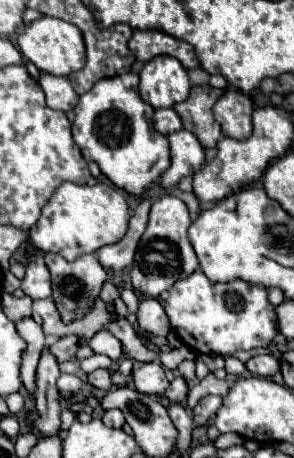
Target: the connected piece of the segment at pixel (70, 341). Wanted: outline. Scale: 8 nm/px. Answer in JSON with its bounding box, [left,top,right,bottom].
[48,335,80,363]

